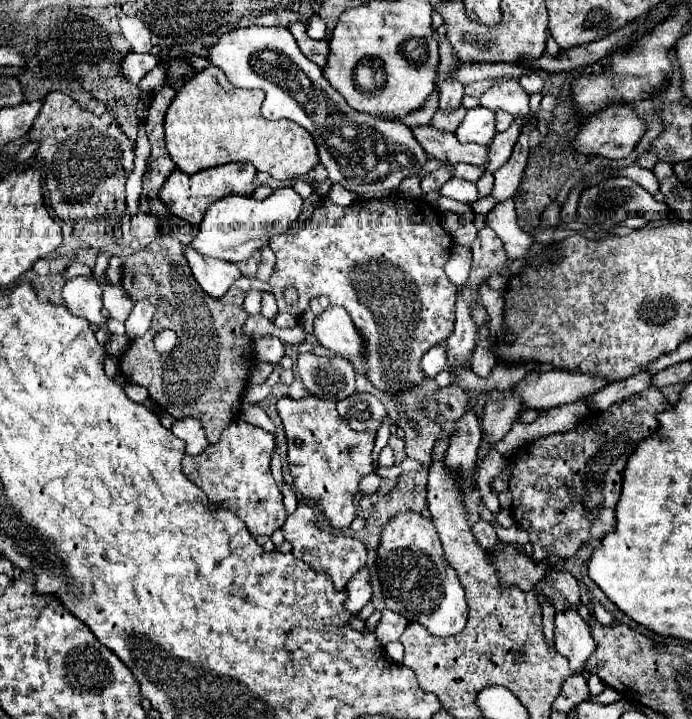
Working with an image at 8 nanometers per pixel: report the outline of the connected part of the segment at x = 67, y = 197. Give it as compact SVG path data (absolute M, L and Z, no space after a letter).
M50 92L44 106L28 132L28 142L38 142L38 158L42 162L44 186L50 194L50 208L60 220L118 220L112 230L112 242L122 246L120 220L126 212L124 184L134 168L134 144L122 132L110 112L94 116L70 96Z

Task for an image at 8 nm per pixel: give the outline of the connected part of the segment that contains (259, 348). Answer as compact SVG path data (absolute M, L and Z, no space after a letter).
M264 334L252 340L252 350L256 360L266 362L270 366L278 366L280 360L284 358L284 344L272 336L272 334Z

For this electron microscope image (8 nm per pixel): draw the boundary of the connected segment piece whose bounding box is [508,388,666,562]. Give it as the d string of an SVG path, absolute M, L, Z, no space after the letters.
M648 388L646 392L634 394L632 398L612 404L606 412L588 416L582 424L578 424L576 430L542 436L520 448L512 456L514 474L508 486L508 490L512 492L512 512L514 520L530 534L530 542L534 546L532 558L536 562L542 562L550 556L566 560L582 544L590 540L602 540L602 536L616 528L614 508L620 498L624 464L634 452L638 440L656 432L656 414L662 410L666 410L666 398L658 388Z

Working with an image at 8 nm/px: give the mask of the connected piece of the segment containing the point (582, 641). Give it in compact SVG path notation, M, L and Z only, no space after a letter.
M576 610L556 614L556 650L568 658L574 674L584 672L588 658L596 648L596 640L590 634L588 624L578 616Z

